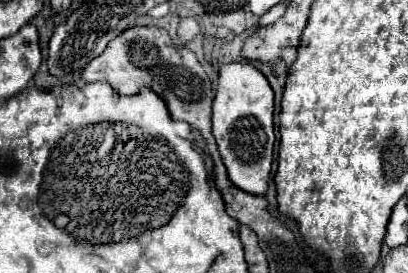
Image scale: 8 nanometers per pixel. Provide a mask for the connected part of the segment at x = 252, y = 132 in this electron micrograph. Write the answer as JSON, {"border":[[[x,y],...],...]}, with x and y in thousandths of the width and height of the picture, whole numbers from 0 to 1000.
{"border":[[[591,223],[542,245],[522,370],[522,495],[561,656],[591,700],[645,722],[669,604],[669,326],[650,275],[615,231]]]}

